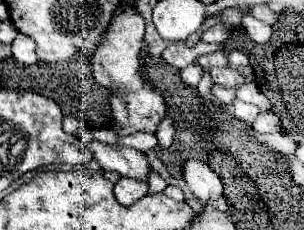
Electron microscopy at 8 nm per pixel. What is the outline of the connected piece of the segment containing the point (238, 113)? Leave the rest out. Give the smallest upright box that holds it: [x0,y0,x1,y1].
[233,100,260,123]

